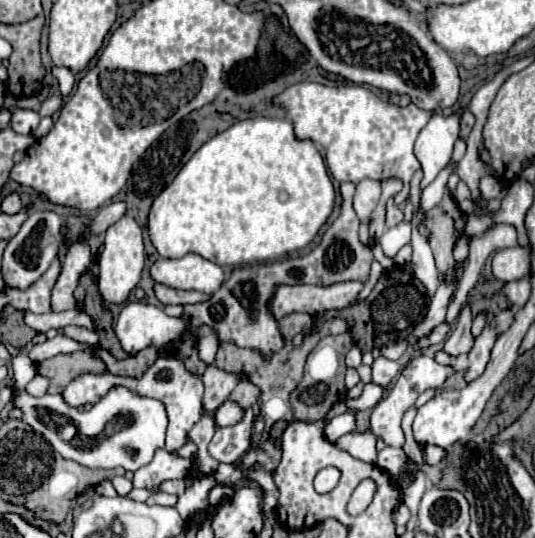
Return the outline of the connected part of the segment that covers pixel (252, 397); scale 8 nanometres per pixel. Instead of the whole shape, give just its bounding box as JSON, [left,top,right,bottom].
[230,377,260,409]

